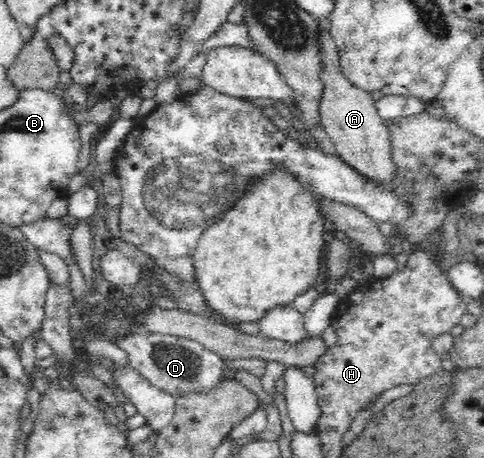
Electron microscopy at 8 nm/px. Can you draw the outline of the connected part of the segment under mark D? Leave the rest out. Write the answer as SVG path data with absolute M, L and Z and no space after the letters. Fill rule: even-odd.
M139 329L126 334L114 334L109 337L109 341L125 353L128 363L154 387L173 396L189 389L209 390L215 383L229 378L229 371L222 366L222 357L185 337Z

